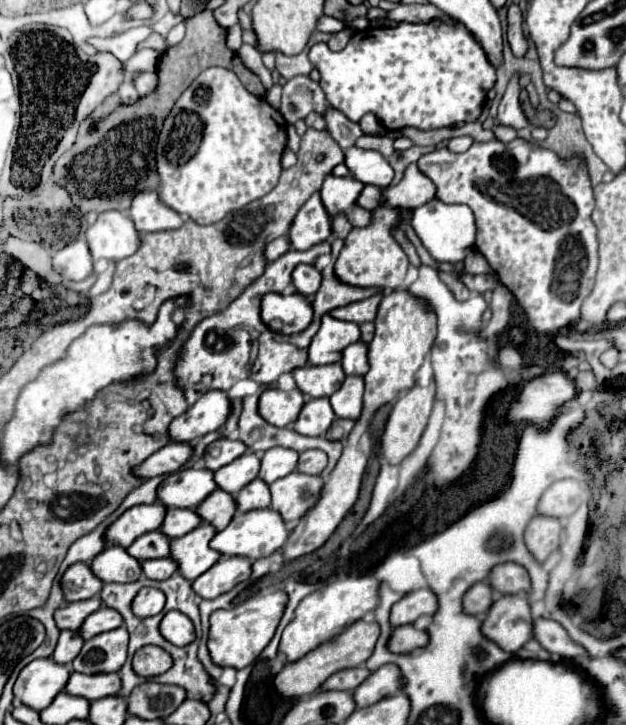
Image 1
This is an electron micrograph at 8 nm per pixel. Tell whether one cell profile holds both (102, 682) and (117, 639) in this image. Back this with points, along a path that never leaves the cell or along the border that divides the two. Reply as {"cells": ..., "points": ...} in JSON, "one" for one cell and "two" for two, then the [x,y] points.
{"cells":"two","points":[[72,672],[84,673],[87,675],[117,672]]}

